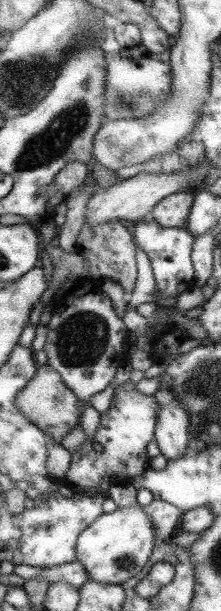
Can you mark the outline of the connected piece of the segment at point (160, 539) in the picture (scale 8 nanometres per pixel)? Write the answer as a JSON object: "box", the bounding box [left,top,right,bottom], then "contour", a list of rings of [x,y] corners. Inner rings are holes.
{"box":[140,499,183,546],"contour":[[[153,499],[147,506],[140,508],[150,520],[153,531],[155,531],[155,546],[159,546],[171,538],[173,526],[177,524],[179,516],[183,514],[174,506]]]}

